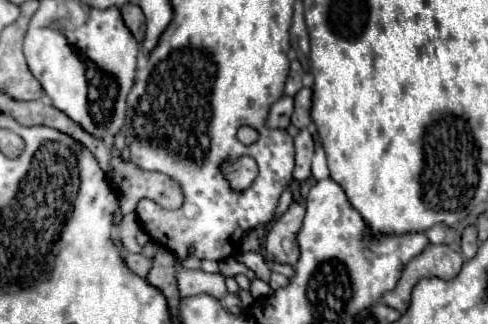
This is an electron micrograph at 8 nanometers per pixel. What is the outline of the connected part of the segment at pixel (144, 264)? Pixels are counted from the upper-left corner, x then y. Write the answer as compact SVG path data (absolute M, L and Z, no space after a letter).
M126 254L124 260L132 268L132 272L136 272L138 276L146 276L152 268L152 258L148 258L144 254Z

